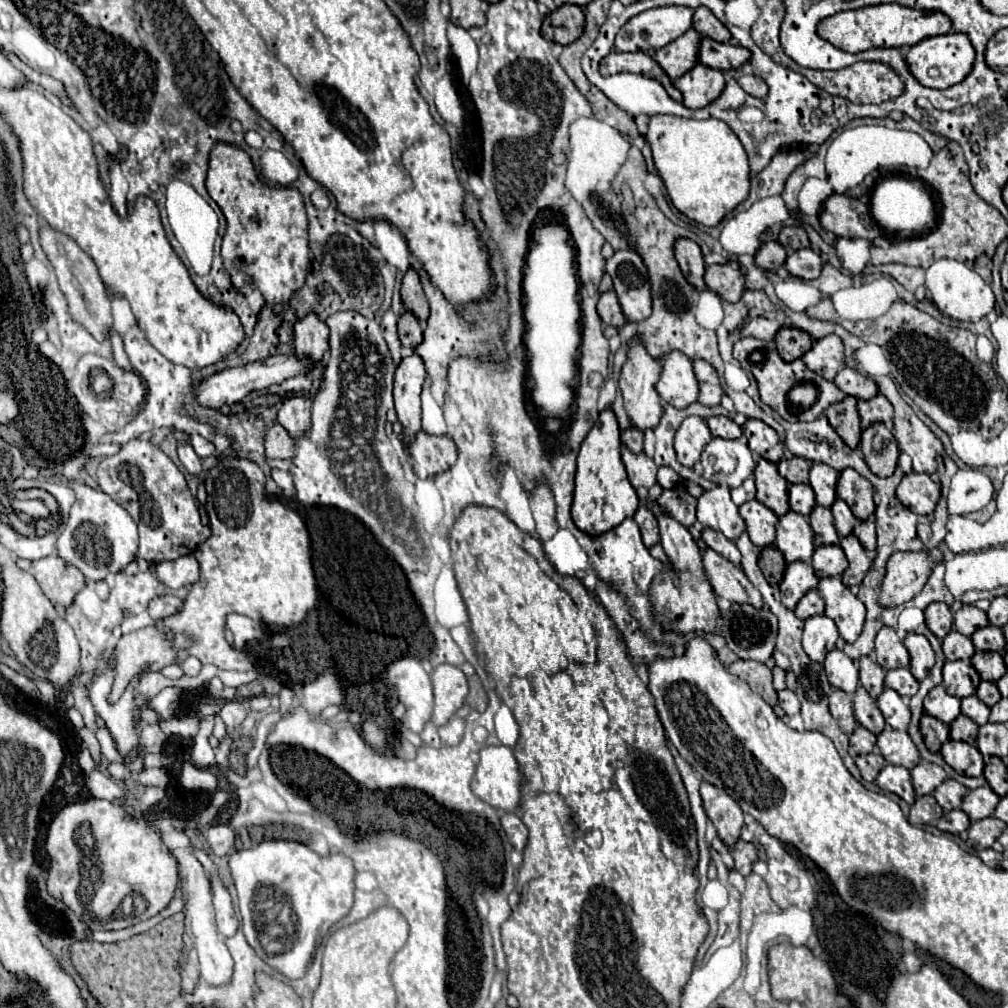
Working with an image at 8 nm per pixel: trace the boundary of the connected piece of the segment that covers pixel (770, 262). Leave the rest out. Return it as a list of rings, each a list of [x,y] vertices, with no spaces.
[[[764,242],[760,246],[760,250],[754,256],[754,264],[764,268],[764,270],[776,270],[778,266],[782,266],[786,260],[786,250],[778,244],[778,242]]]

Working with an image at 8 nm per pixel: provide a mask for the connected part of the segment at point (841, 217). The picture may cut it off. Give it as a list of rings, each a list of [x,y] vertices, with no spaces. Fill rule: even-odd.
[[[832,194],[826,198],[820,210],[820,224],[824,230],[844,238],[874,240],[880,236],[880,226],[870,214],[870,208],[858,198],[844,194]]]

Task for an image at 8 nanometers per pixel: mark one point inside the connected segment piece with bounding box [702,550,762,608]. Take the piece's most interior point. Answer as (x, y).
(729, 583)

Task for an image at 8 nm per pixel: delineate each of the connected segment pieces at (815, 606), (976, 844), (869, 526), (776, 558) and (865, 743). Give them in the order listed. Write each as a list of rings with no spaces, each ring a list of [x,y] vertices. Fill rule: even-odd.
[[[808,590],[808,592],[800,598],[800,602],[796,604],[796,608],[794,608],[794,614],[796,614],[800,620],[806,620],[806,618],[810,618],[810,616],[818,616],[818,614],[822,614],[822,612],[824,612],[824,600],[820,598],[818,590]]]
[[[994,816],[976,820],[968,828],[968,846],[974,848],[974,850],[990,848],[994,844],[994,840],[1002,834],[1004,828],[1006,828],[1006,824],[1000,822],[998,818],[994,818]]]
[[[862,520],[856,528],[854,528],[854,536],[860,540],[860,544],[866,550],[876,550],[876,524],[874,520]]]
[[[774,546],[762,548],[760,558],[758,558],[758,564],[760,564],[760,570],[766,576],[768,584],[770,586],[778,586],[780,578],[784,576],[784,568],[786,568],[786,560],[780,554],[780,550],[774,548]]]
[[[856,726],[856,730],[850,736],[852,750],[856,754],[868,754],[874,750],[874,744],[876,744],[876,736],[870,730],[866,730],[864,726]]]

